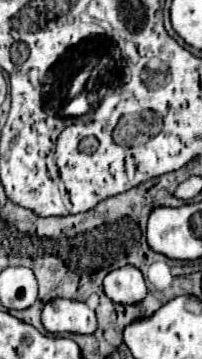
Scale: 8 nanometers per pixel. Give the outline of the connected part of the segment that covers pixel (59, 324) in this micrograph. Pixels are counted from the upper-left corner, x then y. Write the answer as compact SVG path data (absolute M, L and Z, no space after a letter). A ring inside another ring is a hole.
M56 298L44 306L42 324L52 334L92 334L96 316L84 302Z

